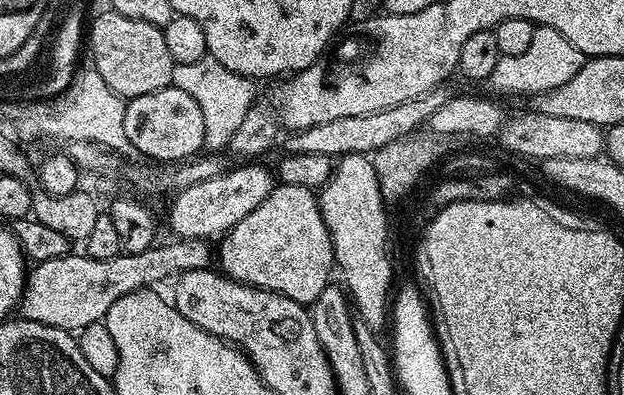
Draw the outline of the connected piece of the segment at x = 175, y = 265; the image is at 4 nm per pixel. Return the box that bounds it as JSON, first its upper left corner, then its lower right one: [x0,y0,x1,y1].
[22,238,213,333]

